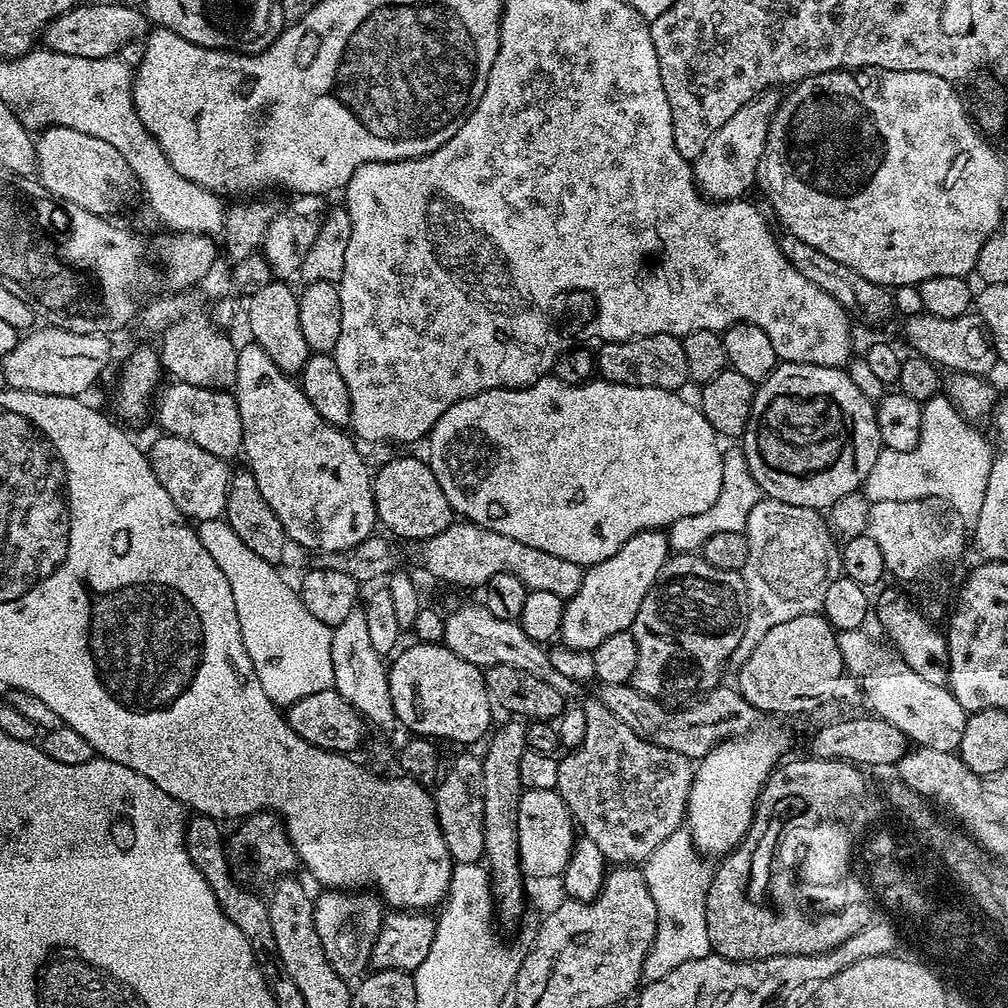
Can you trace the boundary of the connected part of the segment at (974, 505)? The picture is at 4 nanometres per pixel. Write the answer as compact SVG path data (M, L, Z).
M941 394L923 405L922 430L920 441L914 450L905 452L889 452L882 450L878 454L878 462L874 462L874 470L865 478L862 491L866 499L872 504L885 500L886 502L902 502L903 500L921 500L934 498L944 500L951 508L958 510L958 514L966 522L974 522L982 510L982 501L986 494L986 478L990 478L990 466L994 448L984 441L984 436L979 432L977 425L967 420L960 411Z

